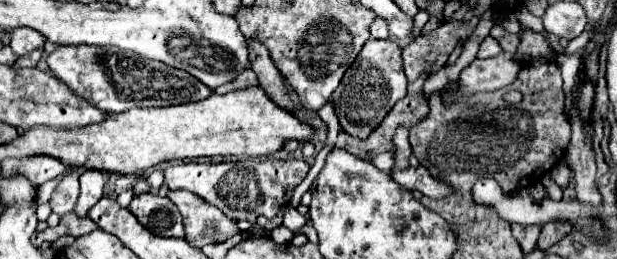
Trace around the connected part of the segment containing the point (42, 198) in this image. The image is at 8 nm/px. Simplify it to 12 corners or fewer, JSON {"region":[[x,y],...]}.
{"region":[[65,173],[41,185],[35,208],[47,203],[57,181],[65,177]]}

